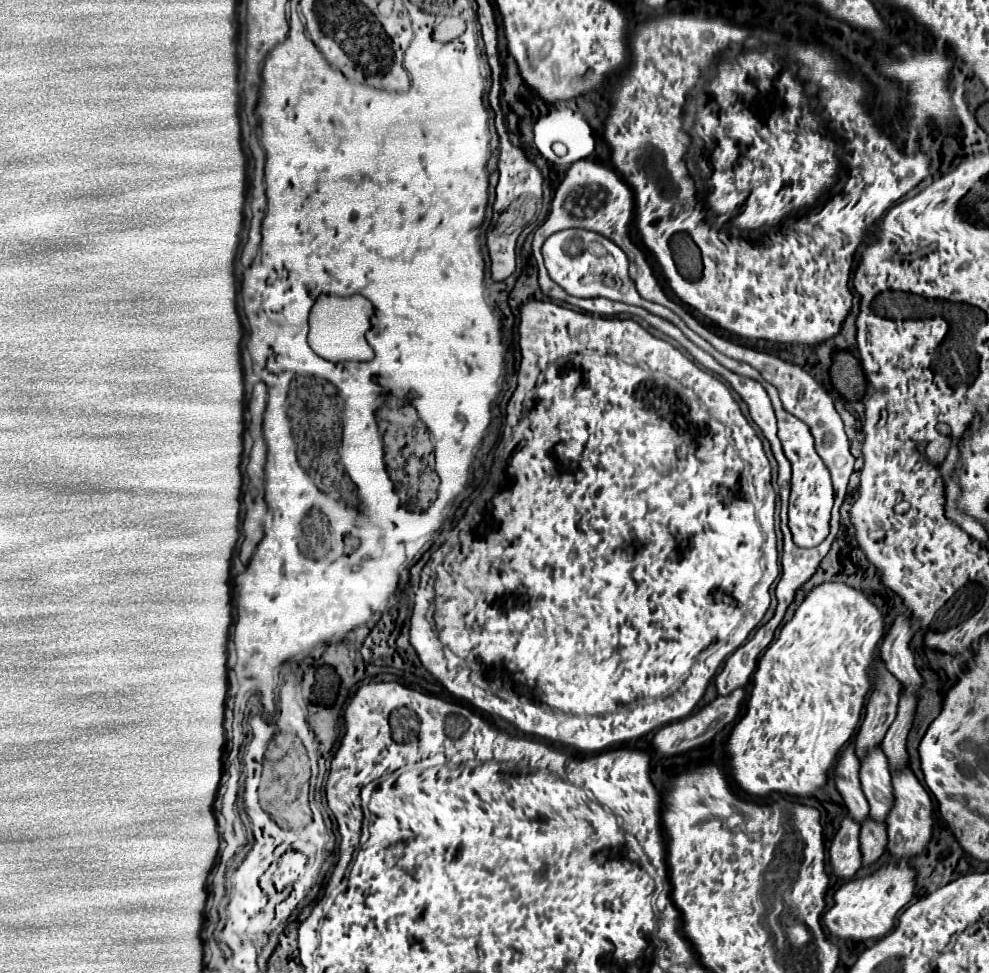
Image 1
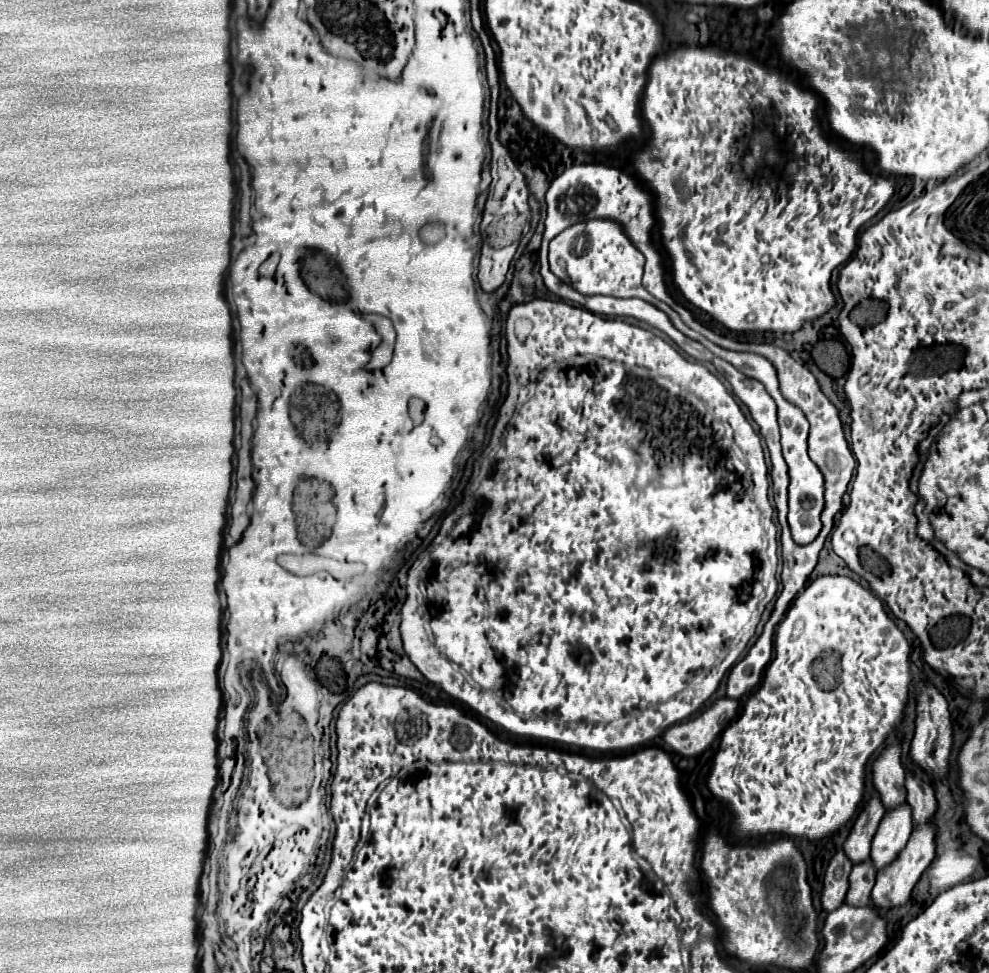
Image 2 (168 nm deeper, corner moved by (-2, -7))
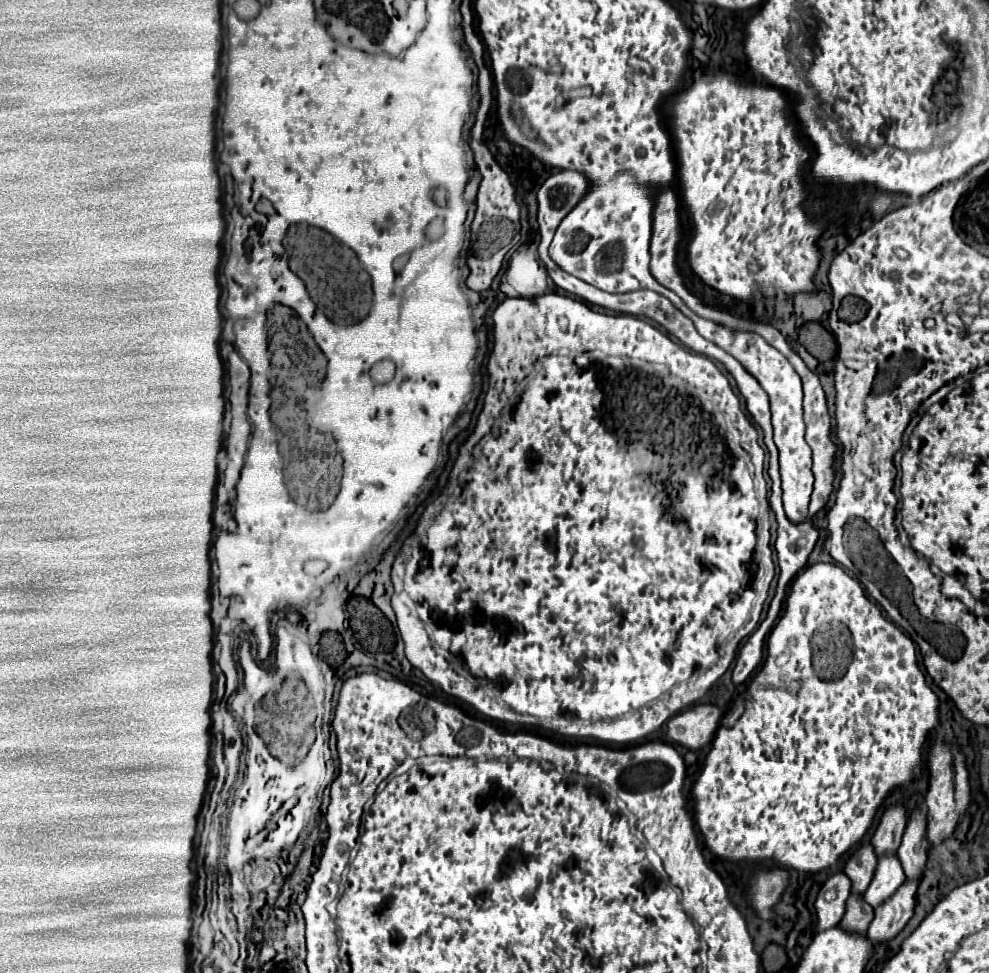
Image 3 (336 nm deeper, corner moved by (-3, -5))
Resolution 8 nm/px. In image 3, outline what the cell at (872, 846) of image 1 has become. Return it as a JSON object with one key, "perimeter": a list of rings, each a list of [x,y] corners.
{"perimeter":[[[851,893],[847,899],[847,911],[845,911],[841,925],[855,931],[855,933],[865,933],[871,919],[873,919],[873,907],[867,905],[863,895]]]}

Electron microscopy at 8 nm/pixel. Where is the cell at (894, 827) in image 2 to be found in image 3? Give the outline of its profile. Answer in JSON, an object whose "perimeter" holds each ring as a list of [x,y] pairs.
{"perimeter":[[[895,853],[881,855],[873,879],[865,891],[865,901],[877,907],[877,903],[883,903],[883,899],[891,897],[903,881],[905,881],[905,873],[899,857]]]}

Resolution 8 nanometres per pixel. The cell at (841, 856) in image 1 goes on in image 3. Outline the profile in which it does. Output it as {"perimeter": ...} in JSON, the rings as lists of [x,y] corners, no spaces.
{"perimeter":[[[833,873],[821,887],[815,909],[817,909],[817,931],[835,927],[845,913],[845,901],[851,891],[851,879],[845,873]]]}

